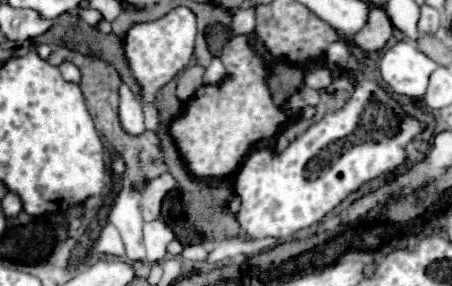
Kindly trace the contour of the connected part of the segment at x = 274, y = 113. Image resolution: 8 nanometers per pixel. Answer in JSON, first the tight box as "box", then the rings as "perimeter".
{"box":[170,36,292,178],"perimeter":[[[234,36],[224,46],[220,60],[230,78],[216,86],[202,86],[186,104],[186,112],[174,120],[174,128],[170,128],[170,132],[174,132],[174,140],[178,140],[178,148],[182,148],[186,166],[194,176],[222,178],[232,174],[256,140],[276,134],[292,116],[292,112],[284,114],[274,106],[260,58],[248,46],[246,36]]]}

